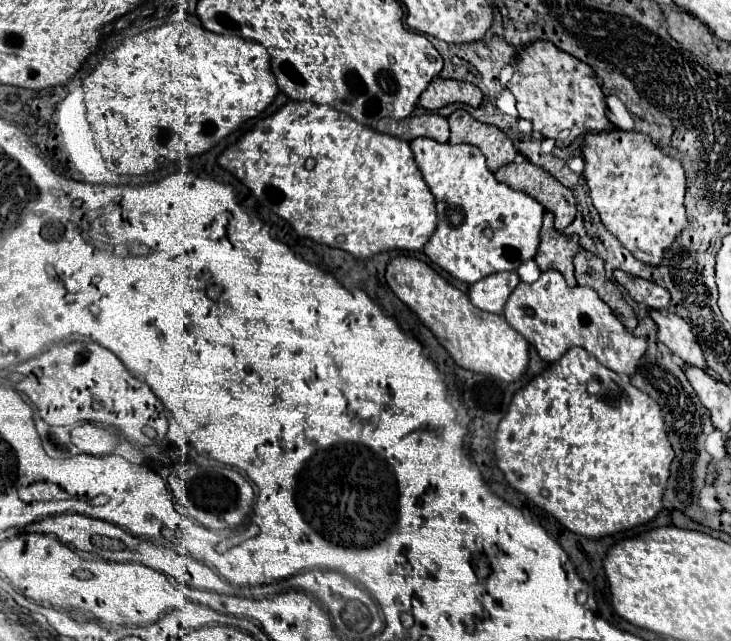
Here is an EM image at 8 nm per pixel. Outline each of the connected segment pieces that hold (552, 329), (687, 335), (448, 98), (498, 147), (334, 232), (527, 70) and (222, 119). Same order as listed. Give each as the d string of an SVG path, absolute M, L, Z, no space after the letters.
M556 271L542 273L540 279L530 285L520 283L508 297L504 317L548 363L558 361L570 347L584 347L590 355L602 361L604 367L620 375L634 375L640 357L648 349L648 343L626 331L610 307L590 287L568 287L562 273Z
M650 311L652 319L658 325L658 339L684 363L708 369L706 357L692 333L692 327L678 315L668 311Z
M436 77L432 85L420 95L420 105L428 111L438 111L450 103L464 103L470 107L480 107L482 99L484 99L482 91L472 83Z
M462 109L454 111L448 117L448 121L450 121L450 143L452 145L468 143L478 147L484 153L490 171L496 171L516 159L518 151L506 137L506 133L502 133L498 127L480 123Z
M290 101L278 113L258 121L250 133L218 157L218 163L240 179L264 207L288 221L300 237L342 249L358 259L394 249L422 251L438 223L436 199L416 169L410 145L376 133L328 105Z
M532 41L522 47L506 89L512 91L516 99L518 117L528 119L536 133L554 139L562 149L580 135L614 129L606 119L604 93L594 71L586 63L554 47L550 41Z
M178 9L172 13L174 21L134 35L122 45L120 41L117 43L120 47L106 57L102 53L92 54L82 65L92 69L104 59L84 81L84 103L96 147L112 173L144 175L160 169L164 163L206 153L244 121L258 117L278 95L278 85L270 69L270 55L260 43L202 29L188 20L186 12Z

